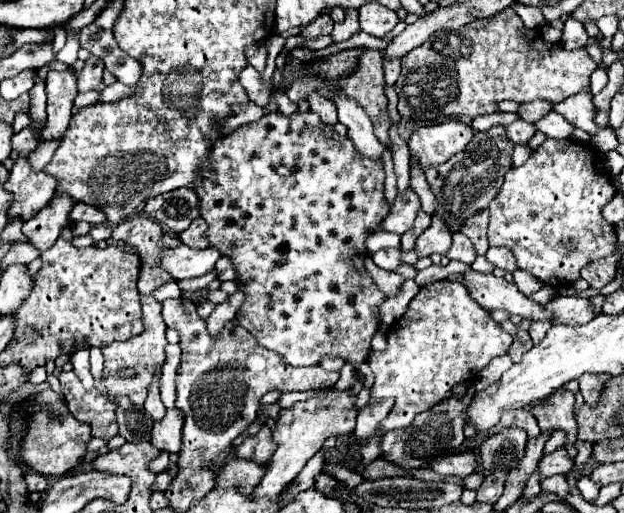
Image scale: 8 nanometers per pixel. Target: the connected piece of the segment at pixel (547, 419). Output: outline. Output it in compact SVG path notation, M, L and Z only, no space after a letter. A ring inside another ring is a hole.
M560 390L560 396L548 396L532 410L538 420L540 430L566 430L568 442L564 444L568 454L576 458L574 440L576 440L576 418L574 418L574 394L568 390Z

